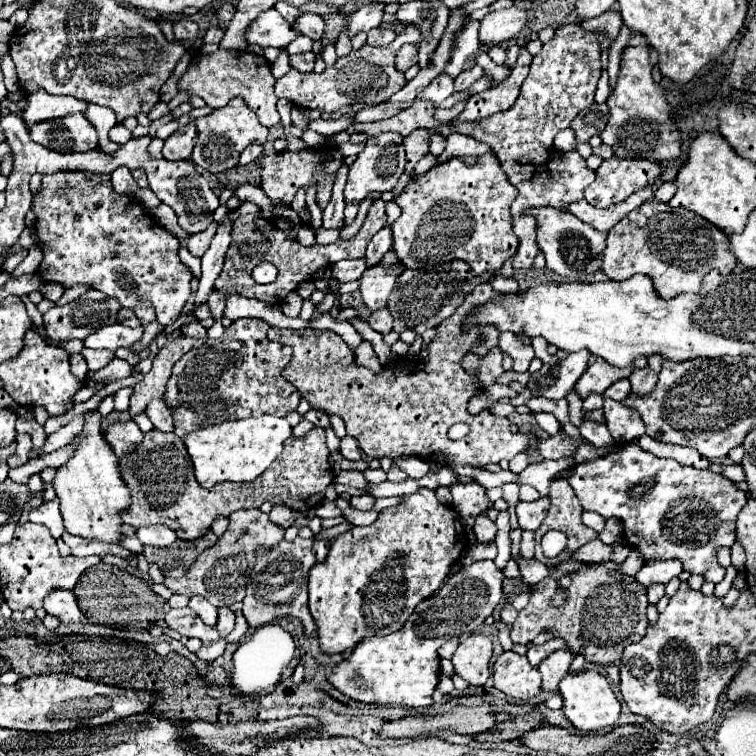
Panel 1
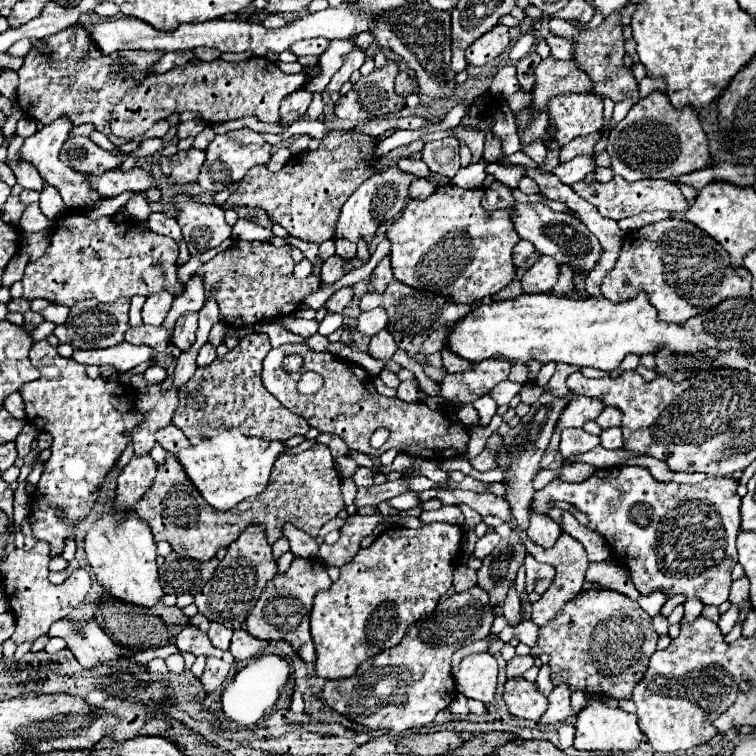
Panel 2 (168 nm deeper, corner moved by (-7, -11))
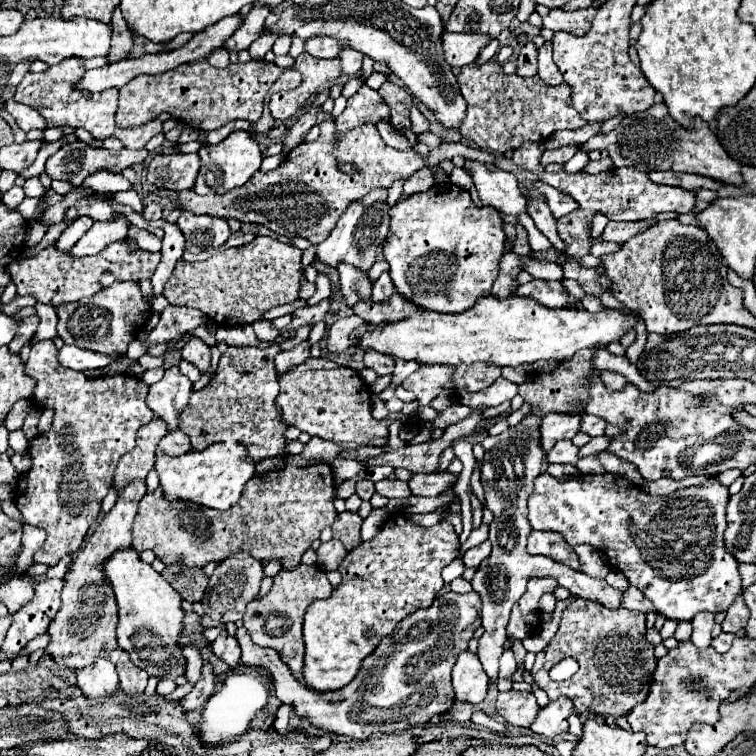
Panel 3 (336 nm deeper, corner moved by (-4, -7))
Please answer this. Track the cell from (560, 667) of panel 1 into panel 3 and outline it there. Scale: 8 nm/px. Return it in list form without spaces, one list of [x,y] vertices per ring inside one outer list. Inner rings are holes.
[[[557,698],[543,710],[539,710],[537,718],[531,724],[531,730],[535,734],[541,734],[543,738],[555,738],[563,732],[567,732],[569,724],[567,718],[573,712],[573,704],[569,704],[569,698]]]

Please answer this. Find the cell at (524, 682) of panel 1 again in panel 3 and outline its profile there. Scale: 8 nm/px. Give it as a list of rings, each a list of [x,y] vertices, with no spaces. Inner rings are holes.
[[[509,690],[509,692],[499,692],[495,710],[497,710],[497,714],[501,714],[505,718],[507,724],[513,724],[519,728],[529,728],[533,718],[539,712],[539,706],[537,706],[533,694]]]

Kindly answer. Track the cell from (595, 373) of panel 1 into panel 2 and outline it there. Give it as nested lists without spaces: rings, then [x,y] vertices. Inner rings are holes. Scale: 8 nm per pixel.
[[[574,396],[572,402],[568,404],[566,412],[560,416],[556,432],[550,440],[550,448],[558,450],[558,442],[560,442],[560,430],[564,428],[582,428],[584,422],[598,418],[598,414],[604,410],[604,402],[598,398],[590,398],[590,396]]]

